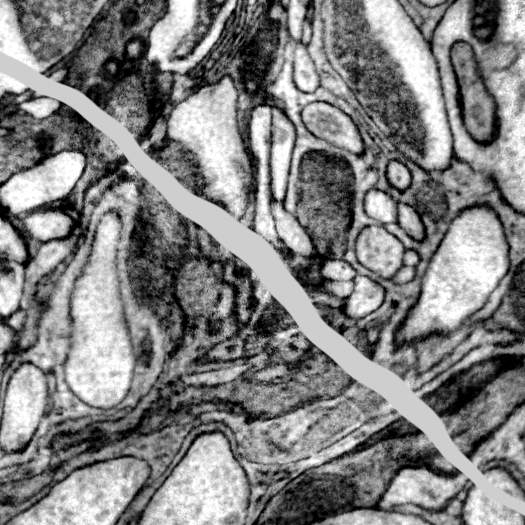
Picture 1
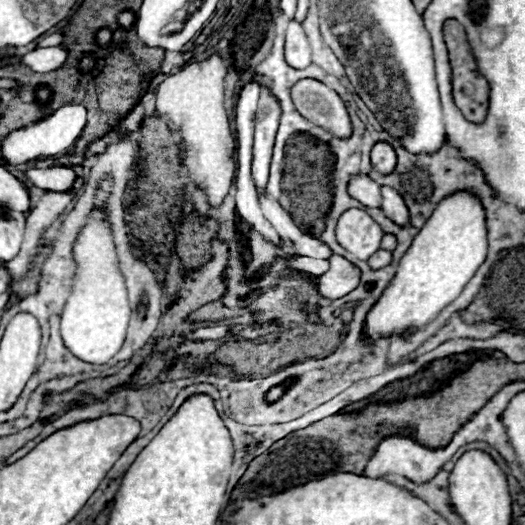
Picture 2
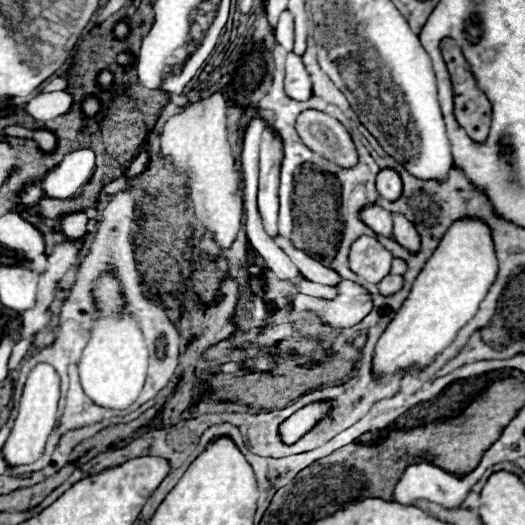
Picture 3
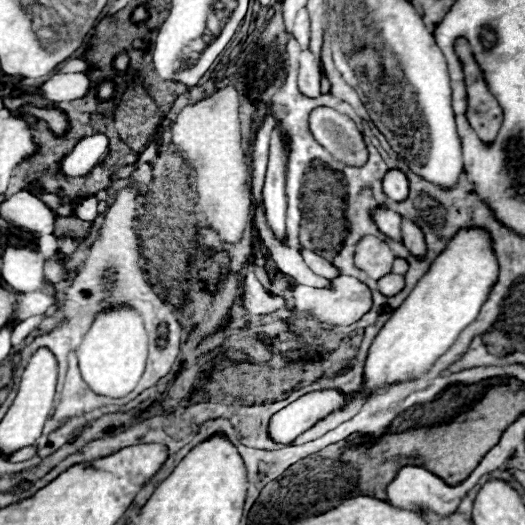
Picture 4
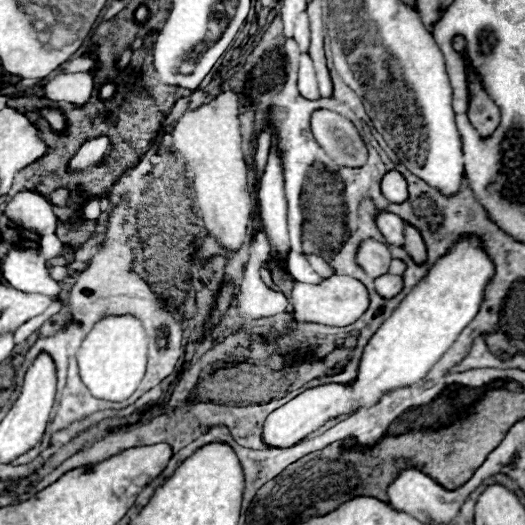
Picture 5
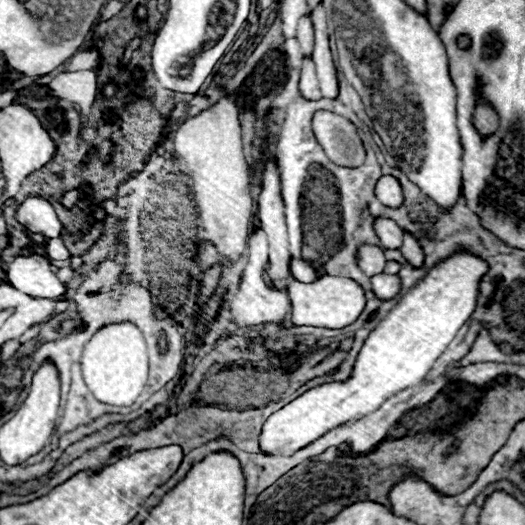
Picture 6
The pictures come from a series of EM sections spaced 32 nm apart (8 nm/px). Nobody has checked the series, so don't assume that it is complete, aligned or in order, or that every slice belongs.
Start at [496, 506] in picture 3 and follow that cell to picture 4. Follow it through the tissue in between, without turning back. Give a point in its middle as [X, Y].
[503, 523]

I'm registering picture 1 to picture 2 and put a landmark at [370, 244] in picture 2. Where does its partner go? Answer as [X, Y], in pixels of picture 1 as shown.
[390, 261]

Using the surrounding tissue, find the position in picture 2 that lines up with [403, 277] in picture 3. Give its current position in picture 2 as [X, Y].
[390, 254]

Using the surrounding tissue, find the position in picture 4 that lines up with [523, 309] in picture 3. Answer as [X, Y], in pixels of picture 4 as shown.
[524, 315]

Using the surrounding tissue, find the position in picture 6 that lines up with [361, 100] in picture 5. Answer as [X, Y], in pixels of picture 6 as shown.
[364, 99]

